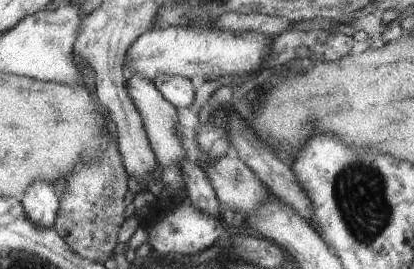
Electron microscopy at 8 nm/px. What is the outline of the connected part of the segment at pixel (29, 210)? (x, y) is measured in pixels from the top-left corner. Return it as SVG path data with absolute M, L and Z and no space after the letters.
M45 181L31 183L29 189L25 189L25 195L19 200L29 223L41 229L53 228L60 206L60 198L57 197L53 185Z

